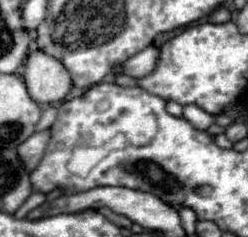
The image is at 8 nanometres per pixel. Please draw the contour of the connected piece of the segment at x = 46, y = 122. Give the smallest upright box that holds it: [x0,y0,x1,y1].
[35,107,57,131]

